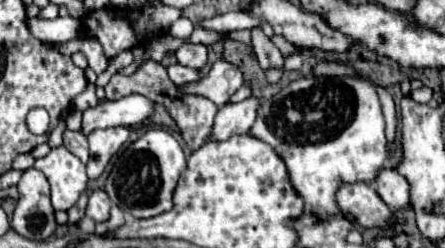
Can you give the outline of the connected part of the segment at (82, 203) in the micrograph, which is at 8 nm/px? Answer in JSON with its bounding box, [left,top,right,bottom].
[68,193,88,225]

